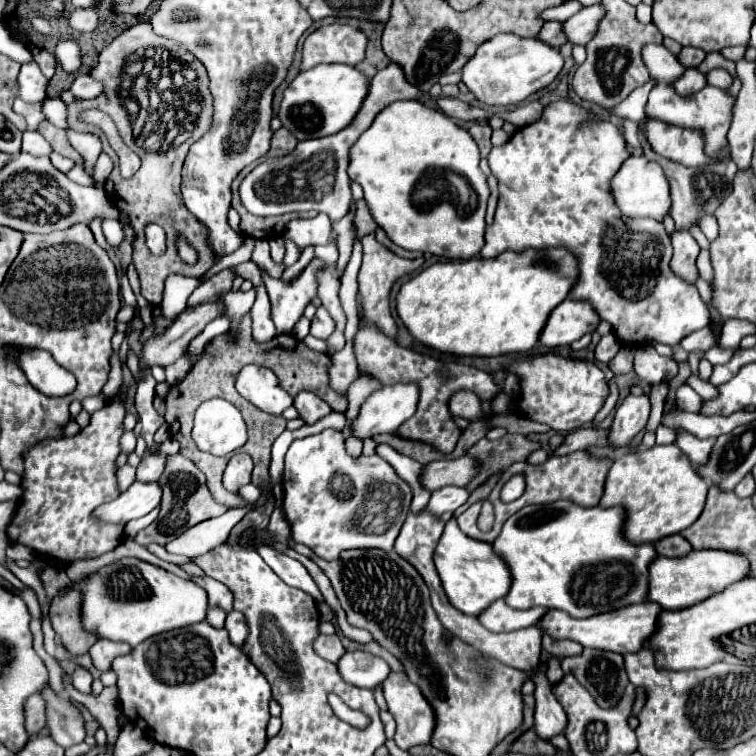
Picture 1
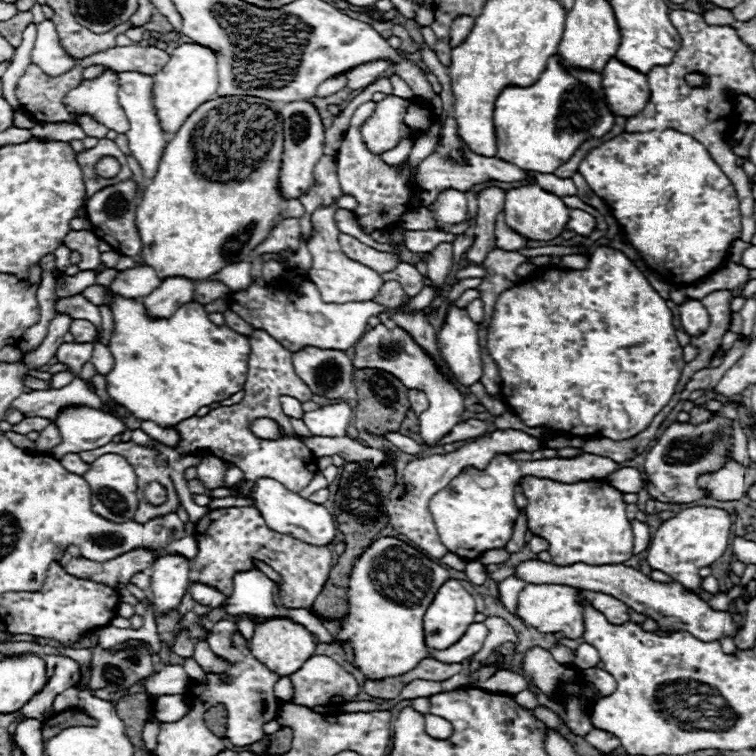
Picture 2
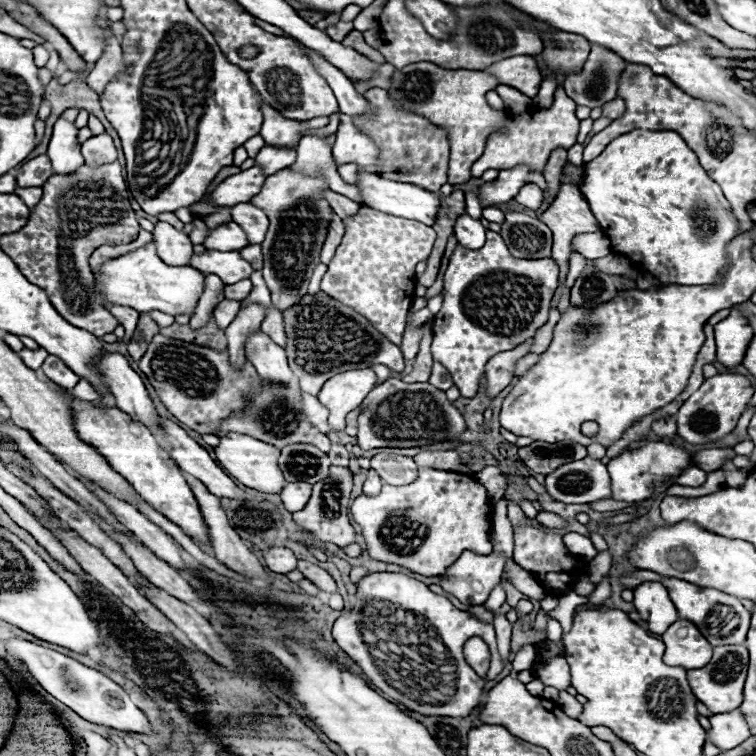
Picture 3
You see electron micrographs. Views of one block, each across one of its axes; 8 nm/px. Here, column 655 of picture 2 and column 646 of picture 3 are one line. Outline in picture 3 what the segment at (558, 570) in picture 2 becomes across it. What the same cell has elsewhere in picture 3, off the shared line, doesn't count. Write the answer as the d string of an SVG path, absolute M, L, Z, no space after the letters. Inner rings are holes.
M642 582L636 586L634 606L654 634L664 634L664 630L678 618L676 606L660 582Z

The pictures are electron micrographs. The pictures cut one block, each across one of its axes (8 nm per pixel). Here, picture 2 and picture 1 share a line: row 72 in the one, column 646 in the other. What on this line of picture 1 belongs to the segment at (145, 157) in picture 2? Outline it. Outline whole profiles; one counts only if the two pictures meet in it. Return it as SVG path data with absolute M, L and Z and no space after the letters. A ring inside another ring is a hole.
M646 120L642 124L642 134L648 142L648 146L668 158L674 160L678 164L684 166L704 166L704 164L714 164L712 158L708 158L704 154L704 138L702 134L688 130L688 128L680 128L680 126L672 126L660 120Z

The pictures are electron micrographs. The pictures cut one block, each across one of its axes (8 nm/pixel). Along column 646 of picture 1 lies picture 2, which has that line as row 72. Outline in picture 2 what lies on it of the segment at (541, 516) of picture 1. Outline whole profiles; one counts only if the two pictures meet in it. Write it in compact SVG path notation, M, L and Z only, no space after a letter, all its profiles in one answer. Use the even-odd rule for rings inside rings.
M556 56L548 60L546 70L540 74L538 82L528 88L508 86L500 92L494 108L494 128L496 128L496 158L510 162L522 170L534 172L554 172L558 166L568 162L576 148L588 138L600 138L614 126L616 116L610 114L604 94L602 94L602 74L586 70L566 70Z

